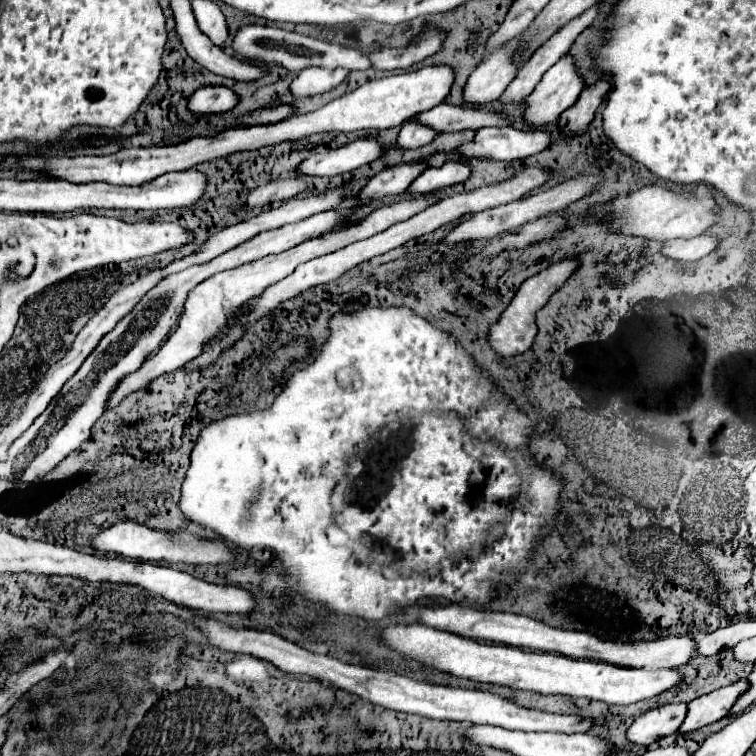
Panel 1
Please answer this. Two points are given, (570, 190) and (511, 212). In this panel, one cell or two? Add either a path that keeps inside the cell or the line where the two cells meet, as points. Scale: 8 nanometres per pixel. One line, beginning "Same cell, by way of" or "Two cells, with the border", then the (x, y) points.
Same cell, by way of (540, 204)

